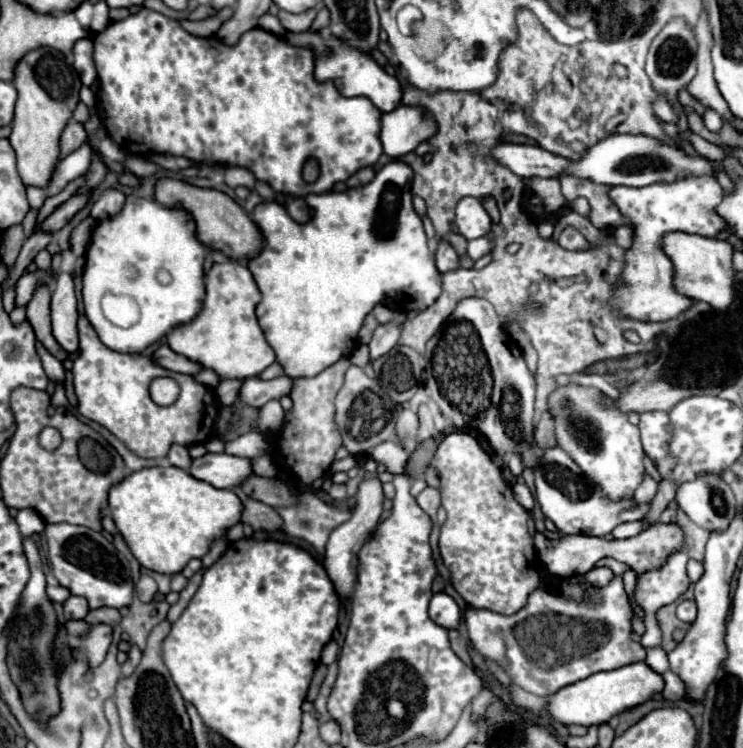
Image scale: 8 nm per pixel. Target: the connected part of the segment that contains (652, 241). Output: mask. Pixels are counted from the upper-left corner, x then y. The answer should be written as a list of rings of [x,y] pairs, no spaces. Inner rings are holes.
[[[690,176],[673,183],[653,183],[647,187],[613,187],[609,195],[621,213],[633,223],[635,231],[633,247],[627,249],[625,255],[625,285],[615,291],[613,307],[621,315],[641,321],[667,321],[681,315],[685,309],[689,309],[691,299],[679,295],[673,289],[673,265],[659,249],[659,241],[667,231],[685,231],[713,237],[721,229],[727,229],[727,223],[713,211],[723,195],[721,185],[714,177]]]

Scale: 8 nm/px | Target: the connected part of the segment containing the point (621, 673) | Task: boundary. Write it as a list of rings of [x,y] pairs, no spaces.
[[[639,661],[613,671],[595,673],[583,681],[563,687],[561,691],[557,691],[557,695],[551,695],[547,711],[551,719],[565,725],[573,725],[573,723],[585,725],[585,727],[601,725],[601,723],[607,723],[613,715],[649,701],[657,691],[663,691],[663,677]]]

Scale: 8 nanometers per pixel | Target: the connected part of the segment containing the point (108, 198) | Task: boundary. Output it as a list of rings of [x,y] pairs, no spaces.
[[[115,187],[105,189],[99,195],[99,199],[93,203],[91,217],[93,219],[105,219],[109,215],[115,215],[123,207],[123,203],[125,203],[125,195],[119,189],[115,189]]]

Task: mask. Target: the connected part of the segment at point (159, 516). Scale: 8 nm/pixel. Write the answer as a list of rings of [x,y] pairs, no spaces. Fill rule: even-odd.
[[[169,465],[135,471],[113,485],[109,491],[109,511],[115,527],[123,535],[127,547],[141,567],[163,575],[175,575],[181,573],[181,569],[191,559],[201,559],[209,551],[213,539],[223,539],[227,535],[227,529],[239,523],[237,515],[241,515],[241,501],[231,489],[215,489],[205,481],[193,479],[185,469]]]

